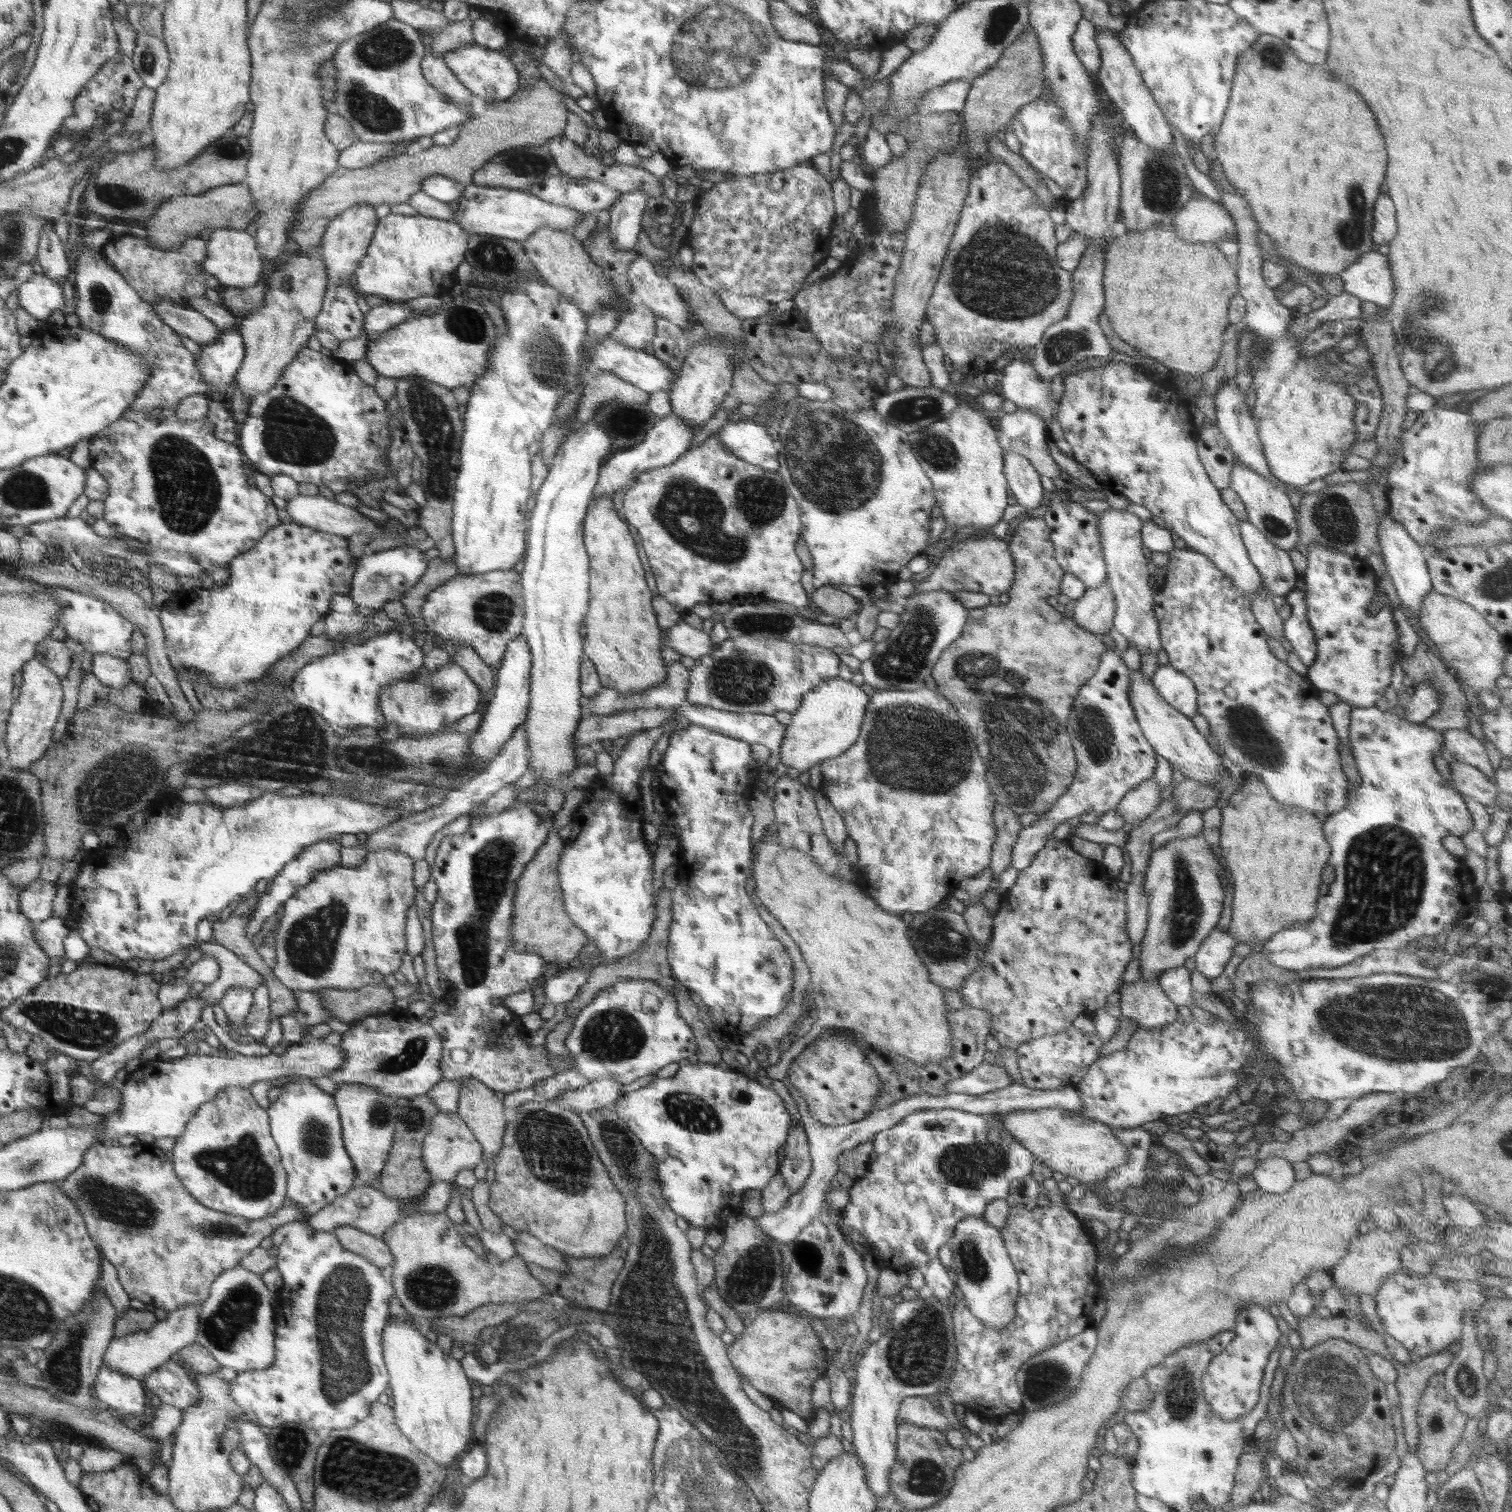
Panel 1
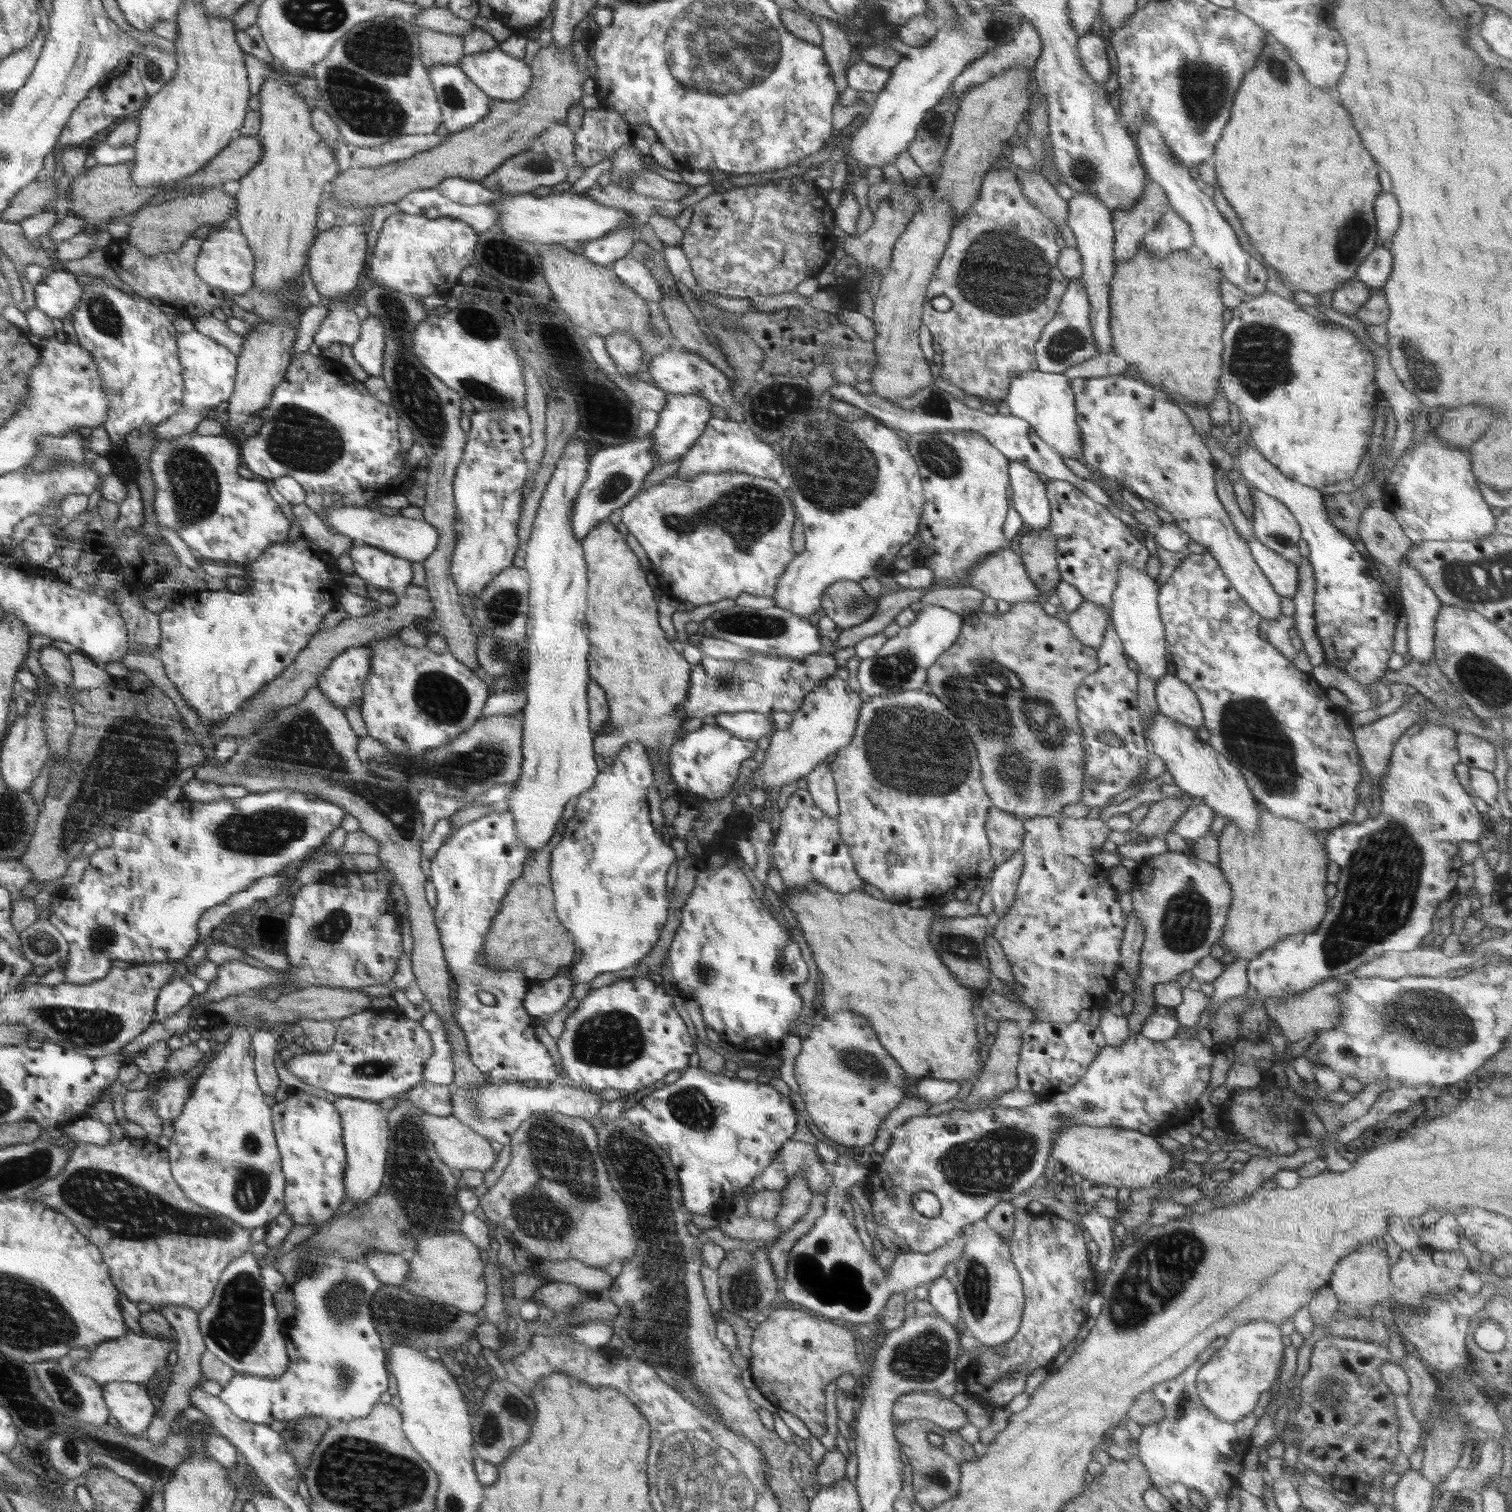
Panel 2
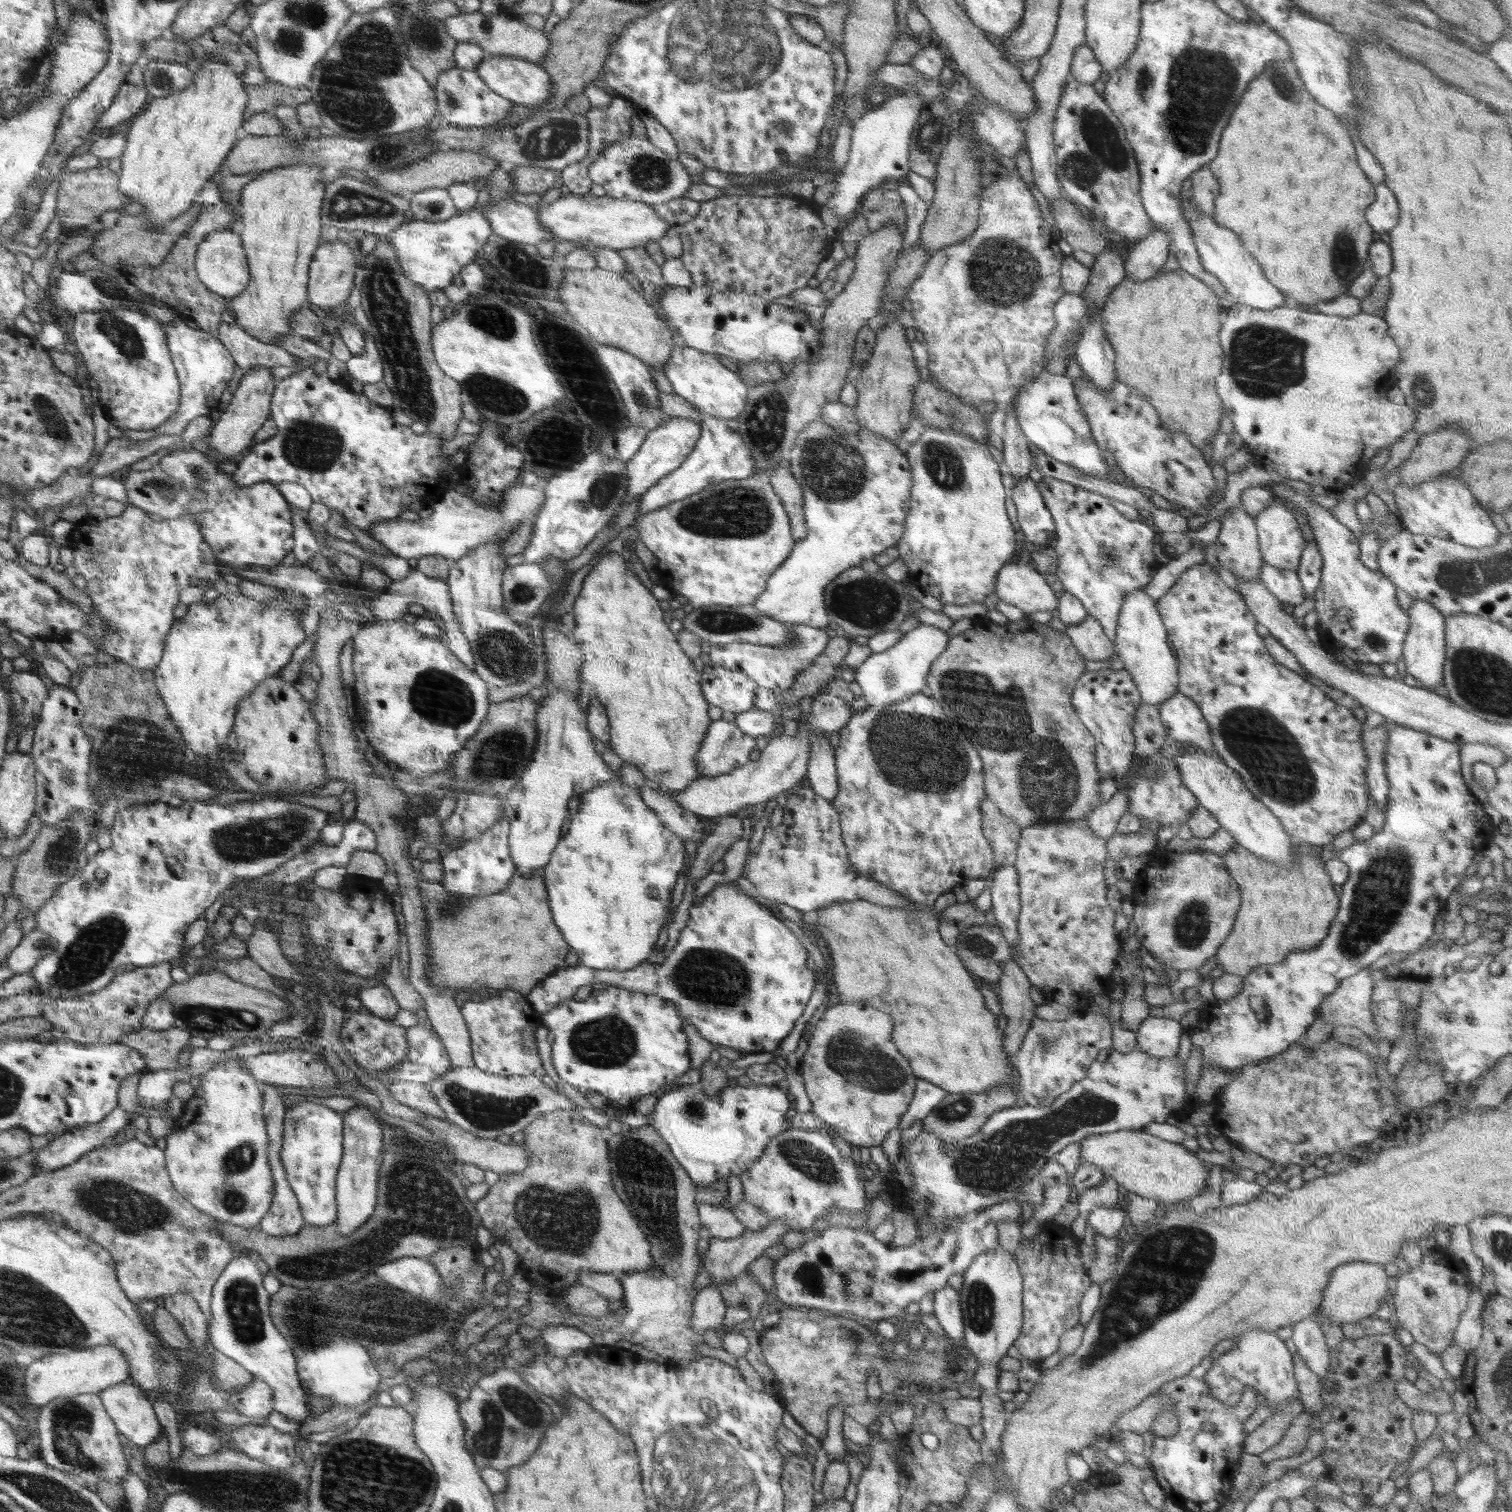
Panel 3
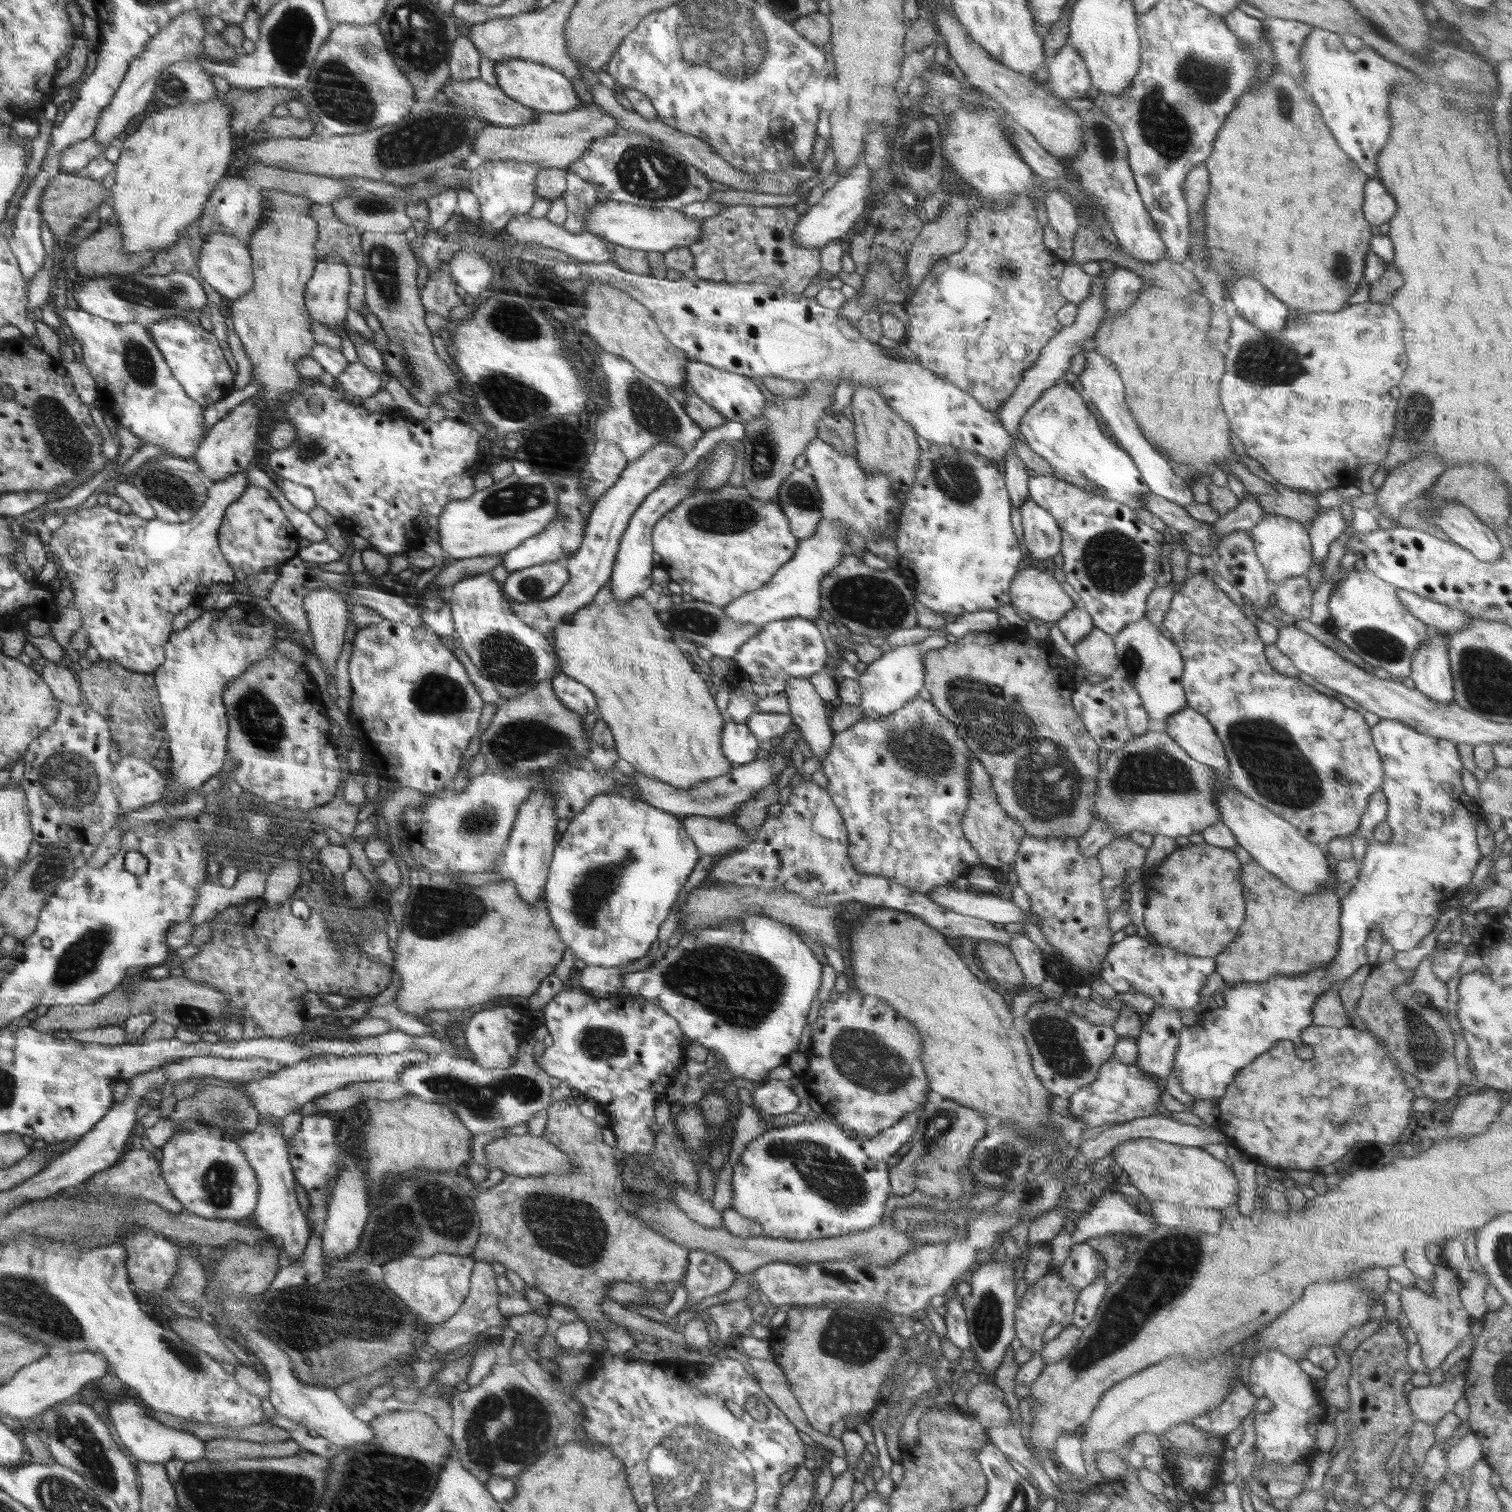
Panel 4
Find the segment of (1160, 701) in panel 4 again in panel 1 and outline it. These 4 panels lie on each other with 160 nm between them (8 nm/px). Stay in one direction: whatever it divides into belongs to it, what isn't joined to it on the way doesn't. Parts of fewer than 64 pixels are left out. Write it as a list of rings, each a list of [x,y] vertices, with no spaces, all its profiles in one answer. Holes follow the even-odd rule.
[[[1108,509],[1099,513],[1097,518],[1097,531],[1100,537],[1100,546],[1103,552],[1103,557],[1106,563],[1107,583],[1110,586],[1114,596],[1114,604],[1116,604],[1115,615],[1113,618],[1113,627],[1127,638],[1130,645],[1136,646],[1140,654],[1158,653],[1161,646],[1161,638],[1159,635],[1159,624],[1156,618],[1156,604],[1154,594],[1148,585],[1148,559],[1144,557],[1142,551],[1141,528],[1143,521],[1134,513],[1129,511],[1119,511],[1117,509]]]

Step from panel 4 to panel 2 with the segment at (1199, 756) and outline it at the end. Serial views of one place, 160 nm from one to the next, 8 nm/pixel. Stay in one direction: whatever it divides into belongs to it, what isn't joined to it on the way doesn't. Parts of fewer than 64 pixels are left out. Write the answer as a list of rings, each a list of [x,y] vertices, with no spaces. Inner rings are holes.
[[[1173,671],[1155,683],[1155,699],[1164,716],[1185,724],[1193,732],[1198,732],[1204,724],[1203,710],[1195,692]]]

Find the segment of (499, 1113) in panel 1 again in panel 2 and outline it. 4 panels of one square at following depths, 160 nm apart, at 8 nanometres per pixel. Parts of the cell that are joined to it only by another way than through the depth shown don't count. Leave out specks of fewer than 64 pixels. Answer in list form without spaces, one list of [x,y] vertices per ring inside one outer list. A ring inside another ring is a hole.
[[[316,686],[310,687],[300,702],[283,708],[279,711],[278,718],[269,722],[269,725],[259,733],[247,735],[245,743],[236,749],[236,753],[230,756],[225,764],[219,765],[214,753],[207,755],[206,760],[195,767],[194,777],[206,782],[216,782],[216,784],[242,785],[250,793],[268,792],[280,789],[295,789],[305,795],[312,791],[319,799],[332,801],[333,804],[340,805],[345,813],[351,814],[360,823],[360,831],[372,836],[378,843],[377,856],[381,865],[394,874],[398,886],[403,890],[407,898],[407,918],[411,924],[413,949],[412,949],[412,970],[415,976],[413,984],[419,986],[426,1000],[432,1004],[432,1013],[439,1012],[441,1019],[445,1022],[448,1038],[452,1044],[455,1082],[454,1086],[484,1085],[487,1080],[483,1072],[471,1063],[469,1048],[465,1034],[453,1017],[455,1003],[450,999],[450,987],[448,984],[453,981],[450,976],[442,942],[440,941],[440,931],[435,925],[433,909],[428,905],[424,893],[424,885],[429,880],[421,870],[420,862],[422,858],[423,823],[420,818],[417,799],[419,789],[411,786],[402,786],[392,780],[380,778],[371,773],[370,769],[363,764],[358,755],[359,736],[352,731],[346,719],[344,710],[340,710],[327,696]]]

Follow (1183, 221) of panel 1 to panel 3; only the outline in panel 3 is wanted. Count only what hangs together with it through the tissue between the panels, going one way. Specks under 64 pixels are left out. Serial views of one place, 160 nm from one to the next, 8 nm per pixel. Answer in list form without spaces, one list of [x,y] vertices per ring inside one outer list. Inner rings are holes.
[[[1154,229],[1146,238],[1129,246],[1125,259],[1126,277],[1133,281],[1152,278],[1164,266],[1169,255],[1169,236]]]

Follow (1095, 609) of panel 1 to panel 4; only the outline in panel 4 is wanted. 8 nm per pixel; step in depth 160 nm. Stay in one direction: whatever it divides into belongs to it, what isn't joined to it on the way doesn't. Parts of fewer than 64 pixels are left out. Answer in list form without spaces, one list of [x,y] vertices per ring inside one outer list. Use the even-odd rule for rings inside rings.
[[[1092,627],[1091,631],[1083,636],[1074,645],[1082,670],[1086,675],[1098,674],[1105,679],[1117,668],[1117,654],[1113,635],[1099,628]]]

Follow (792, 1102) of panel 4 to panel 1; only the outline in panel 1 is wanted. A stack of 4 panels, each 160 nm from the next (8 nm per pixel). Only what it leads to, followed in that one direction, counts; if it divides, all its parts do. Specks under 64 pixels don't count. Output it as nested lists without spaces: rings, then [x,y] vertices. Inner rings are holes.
[[[683,1062],[672,1078],[657,1078],[648,1086],[628,1093],[620,1094],[613,1104],[613,1109],[619,1114],[628,1128],[642,1141],[644,1148],[655,1158],[655,1167],[659,1175],[660,1188],[664,1200],[677,1214],[688,1221],[689,1226],[700,1228],[718,1228],[722,1230],[728,1218],[741,1214],[744,1192],[750,1189],[763,1189],[770,1179],[778,1172],[778,1150],[784,1145],[791,1127],[792,1116],[784,1107],[784,1101],[772,1088],[764,1087],[756,1080],[751,1080],[742,1072],[723,1070],[718,1064],[698,1062],[696,1064]]]

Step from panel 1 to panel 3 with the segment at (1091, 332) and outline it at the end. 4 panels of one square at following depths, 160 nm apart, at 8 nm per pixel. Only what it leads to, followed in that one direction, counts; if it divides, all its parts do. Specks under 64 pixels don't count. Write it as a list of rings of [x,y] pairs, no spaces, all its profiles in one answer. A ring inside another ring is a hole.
[[[1066,293],[1053,306],[1056,326],[1052,334],[1048,336],[1048,344],[1045,348],[1045,357],[1050,357],[1052,353],[1060,353],[1062,347],[1066,345],[1066,337],[1076,331],[1084,315],[1086,315],[1087,304],[1082,295]]]

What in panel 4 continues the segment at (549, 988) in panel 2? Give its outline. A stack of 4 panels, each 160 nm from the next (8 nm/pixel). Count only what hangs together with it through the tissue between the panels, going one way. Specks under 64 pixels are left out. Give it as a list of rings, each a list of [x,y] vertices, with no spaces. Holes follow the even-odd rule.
[[[753,914],[741,919],[730,919],[724,924],[709,927],[700,928],[700,930],[688,934],[688,936],[683,936],[678,946],[664,948],[663,955],[657,959],[654,965],[650,964],[641,971],[624,972],[621,976],[622,988],[625,993],[643,996],[648,1002],[660,1005],[679,1022],[681,1029],[688,1038],[709,1048],[709,1050],[715,1050],[716,1053],[722,1054],[726,1065],[724,1065],[724,1070],[718,1072],[718,1077],[740,1078],[758,1085],[767,1080],[768,1072],[772,1068],[786,1064],[790,1053],[796,1050],[802,1036],[802,1030],[807,1024],[810,1004],[812,1004],[814,996],[818,994],[818,988],[821,985],[823,964],[820,964],[820,961],[812,954],[812,950],[802,942],[802,939],[788,924],[774,920],[771,916]]]

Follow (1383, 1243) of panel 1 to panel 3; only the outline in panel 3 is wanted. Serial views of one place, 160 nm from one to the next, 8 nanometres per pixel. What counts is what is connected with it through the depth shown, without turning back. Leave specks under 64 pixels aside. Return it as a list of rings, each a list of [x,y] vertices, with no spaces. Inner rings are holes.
[[[1352,1261],[1337,1266],[1322,1291],[1322,1301],[1311,1316],[1320,1328],[1322,1322],[1332,1322],[1336,1326],[1372,1319],[1380,1309],[1390,1286],[1384,1265],[1370,1261]]]

